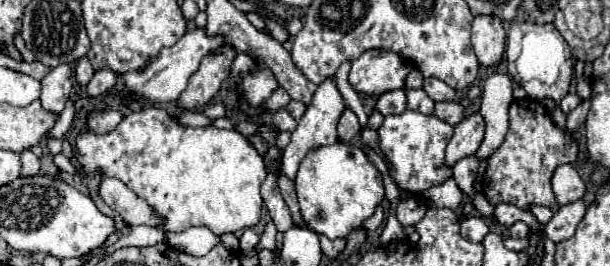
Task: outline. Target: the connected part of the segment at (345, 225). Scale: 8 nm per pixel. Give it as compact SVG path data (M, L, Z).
M344 142L312 148L300 162L294 188L308 230L324 234L330 240L346 238L352 230L360 228L384 198L384 184L376 166L368 160L362 148Z

